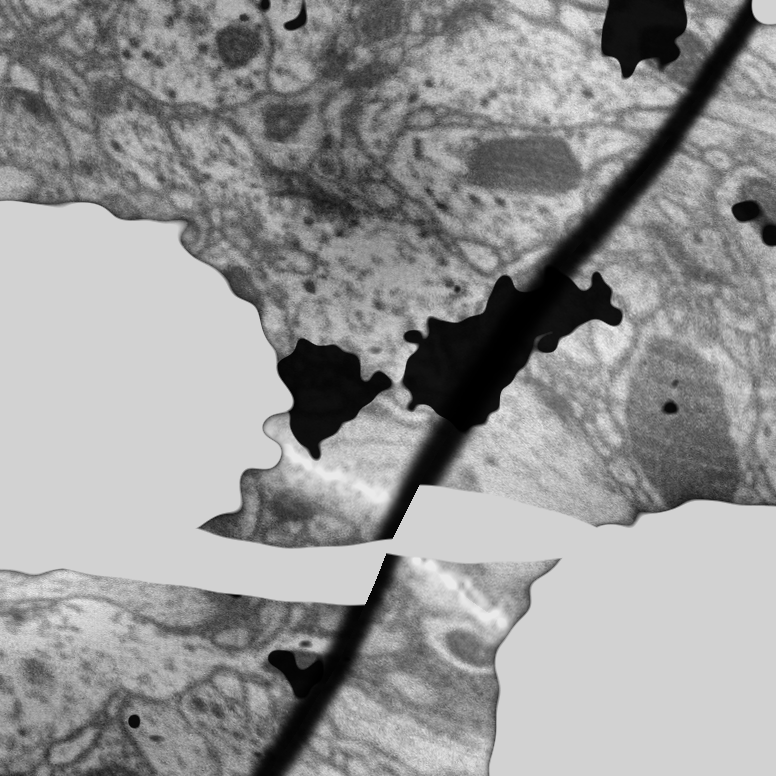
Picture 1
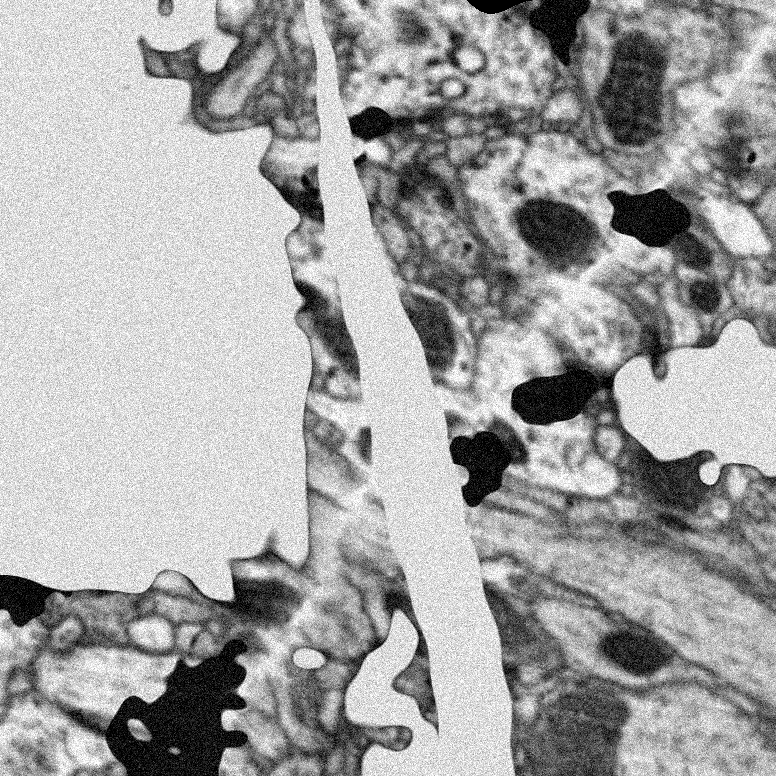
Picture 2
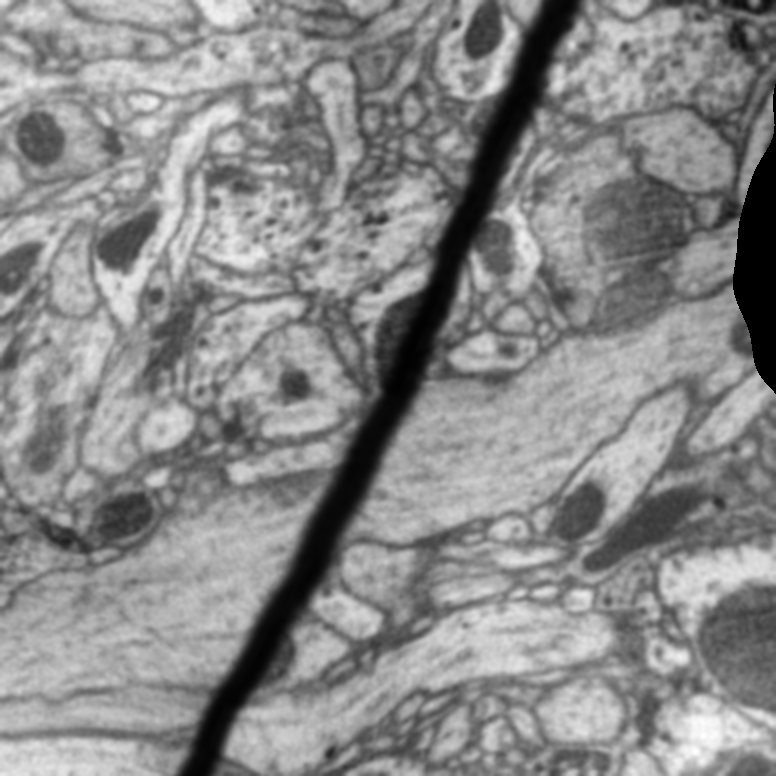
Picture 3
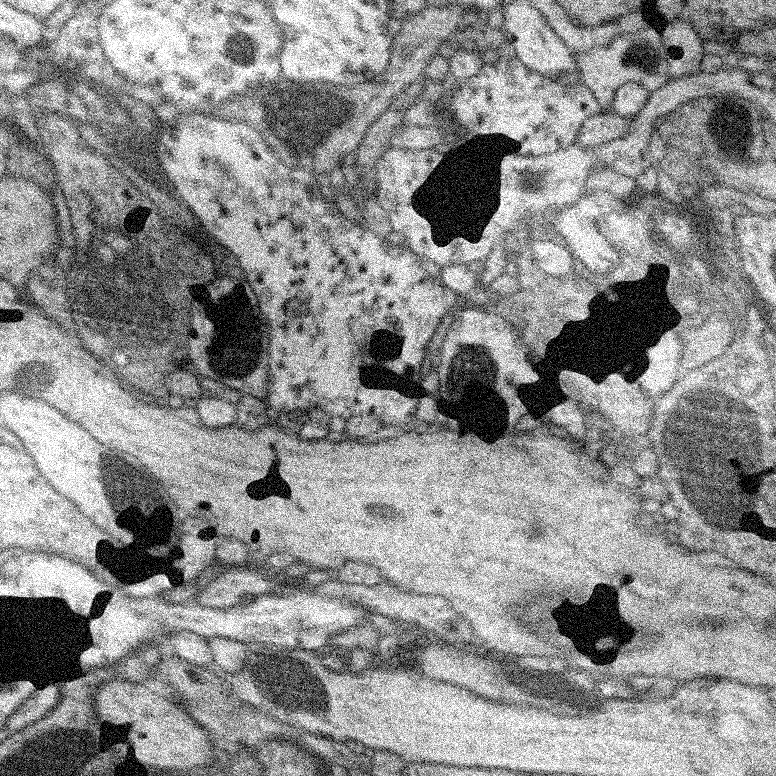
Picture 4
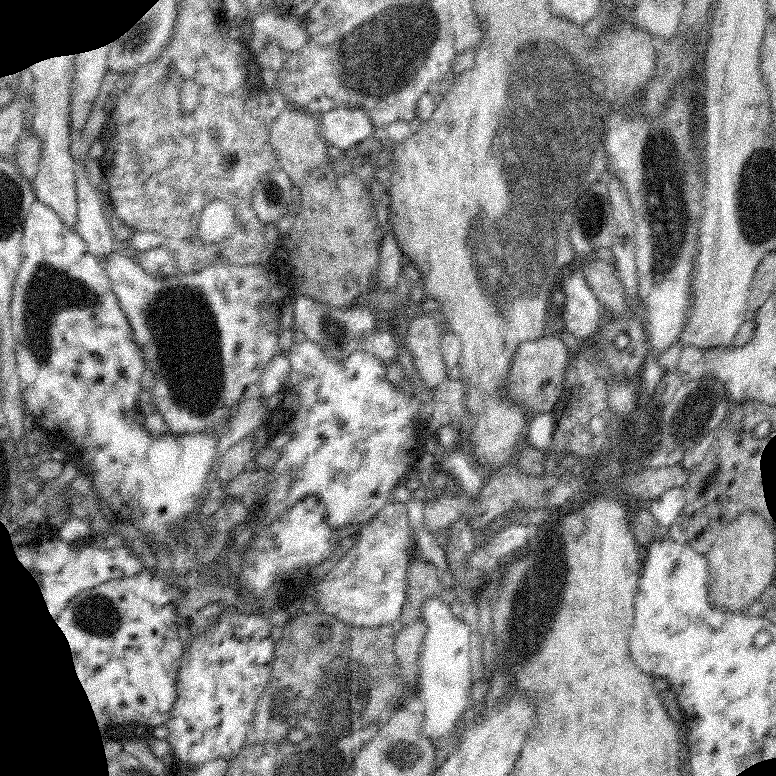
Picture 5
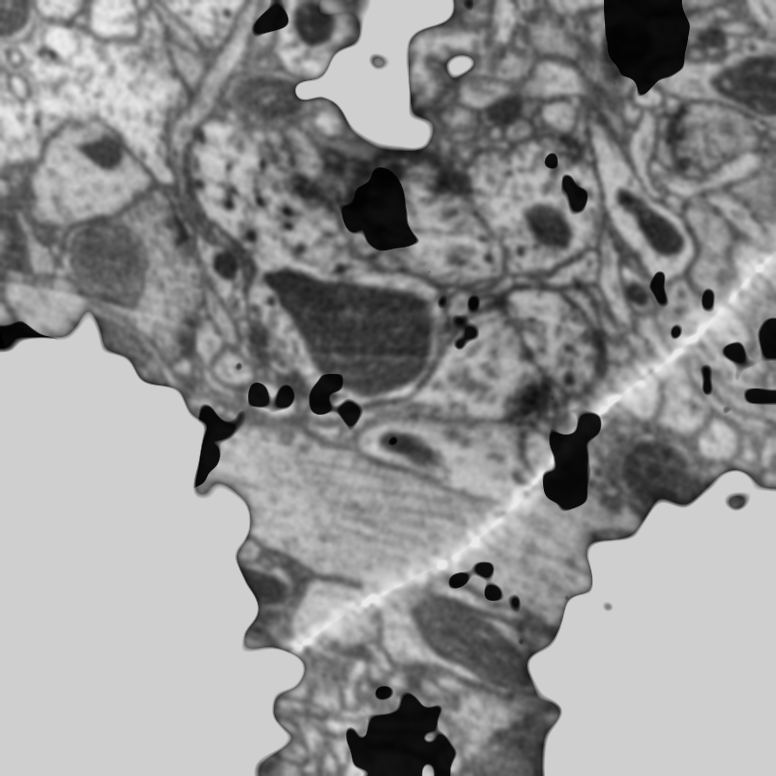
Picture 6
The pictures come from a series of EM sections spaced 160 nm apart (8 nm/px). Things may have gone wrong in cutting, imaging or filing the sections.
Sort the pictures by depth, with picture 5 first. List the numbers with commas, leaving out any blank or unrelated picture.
5, 1, 4, 3, 6, 2

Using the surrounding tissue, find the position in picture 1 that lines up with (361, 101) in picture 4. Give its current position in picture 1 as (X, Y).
(339, 84)

